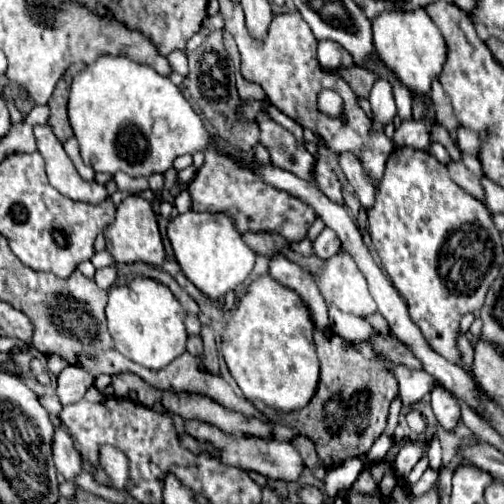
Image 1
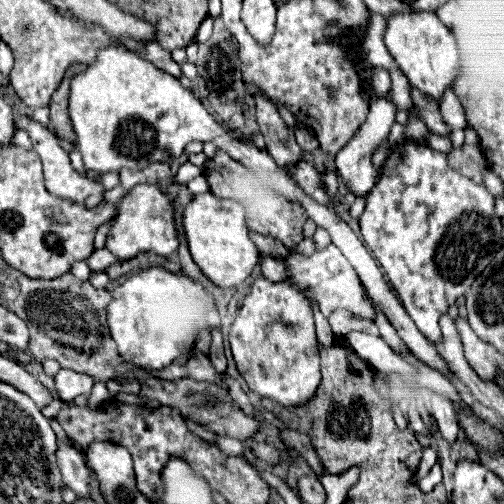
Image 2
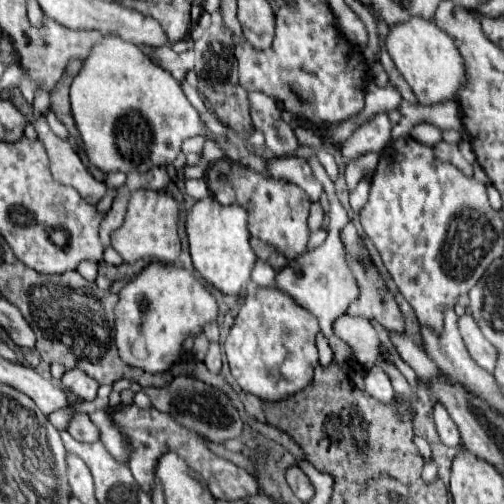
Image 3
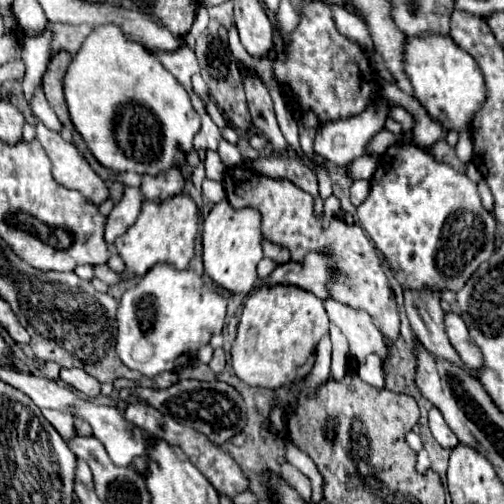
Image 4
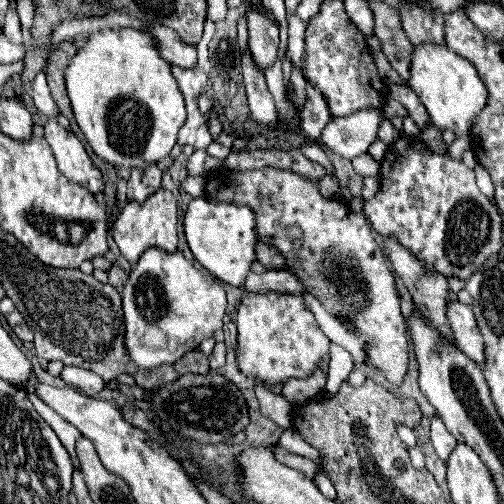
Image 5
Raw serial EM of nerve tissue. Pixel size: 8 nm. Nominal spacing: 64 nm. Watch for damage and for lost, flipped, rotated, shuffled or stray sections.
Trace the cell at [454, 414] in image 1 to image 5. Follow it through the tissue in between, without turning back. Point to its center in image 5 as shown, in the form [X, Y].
[443, 443]

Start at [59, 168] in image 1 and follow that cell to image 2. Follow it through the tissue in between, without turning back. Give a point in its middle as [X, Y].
[61, 179]

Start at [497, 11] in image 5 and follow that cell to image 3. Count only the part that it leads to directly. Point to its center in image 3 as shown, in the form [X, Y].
[498, 29]

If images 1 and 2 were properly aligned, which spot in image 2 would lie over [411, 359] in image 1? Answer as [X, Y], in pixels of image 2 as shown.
[405, 353]

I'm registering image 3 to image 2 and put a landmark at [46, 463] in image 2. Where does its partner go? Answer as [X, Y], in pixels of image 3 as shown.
[49, 466]

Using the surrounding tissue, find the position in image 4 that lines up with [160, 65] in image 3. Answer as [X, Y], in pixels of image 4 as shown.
[159, 63]

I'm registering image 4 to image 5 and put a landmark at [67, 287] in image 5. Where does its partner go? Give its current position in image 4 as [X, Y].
[60, 286]

